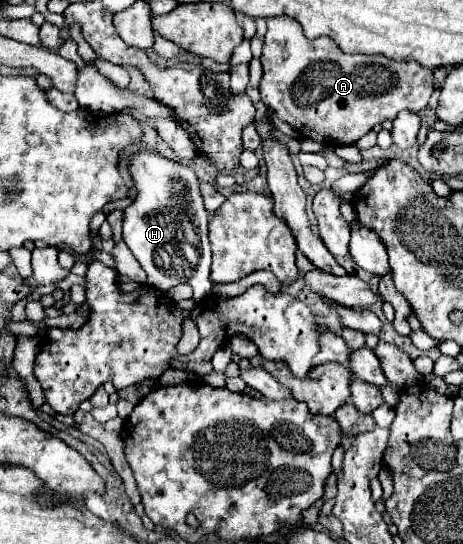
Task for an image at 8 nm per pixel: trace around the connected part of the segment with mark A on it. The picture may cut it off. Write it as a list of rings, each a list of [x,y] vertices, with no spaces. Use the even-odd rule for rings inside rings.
[[[274,16],[266,20],[268,30],[264,36],[262,48],[262,80],[260,80],[260,96],[262,102],[286,124],[316,142],[326,144],[354,144],[372,126],[394,120],[400,110],[420,112],[428,106],[432,96],[432,70],[424,66],[416,66],[416,62],[392,62],[386,56],[366,56],[366,54],[344,54],[334,40],[330,38],[316,38],[308,40],[302,34],[302,26],[290,16]]]

